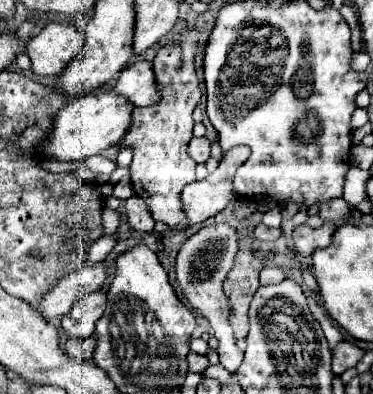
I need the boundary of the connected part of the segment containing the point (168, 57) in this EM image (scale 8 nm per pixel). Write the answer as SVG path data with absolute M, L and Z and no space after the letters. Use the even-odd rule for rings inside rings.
M200 28L184 30L180 34L178 42L174 40L172 44L166 44L166 46L160 48L160 52L154 58L154 74L156 74L156 80L158 80L158 90L162 94L162 100L160 100L160 104L154 104L154 106L148 106L148 108L134 108L132 126L122 140L124 146L130 146L132 152L134 152L132 188L136 192L136 196L146 200L156 222L164 222L170 230L176 230L176 232L190 228L188 218L184 216L184 208L180 204L180 192L186 184L196 180L196 162L188 156L186 146L192 140L192 126L194 126L192 110L196 108L196 104L200 102L200 96L202 96L200 86L198 86L198 76L196 76L196 70L194 70L194 52L198 50L200 34L202 34Z

